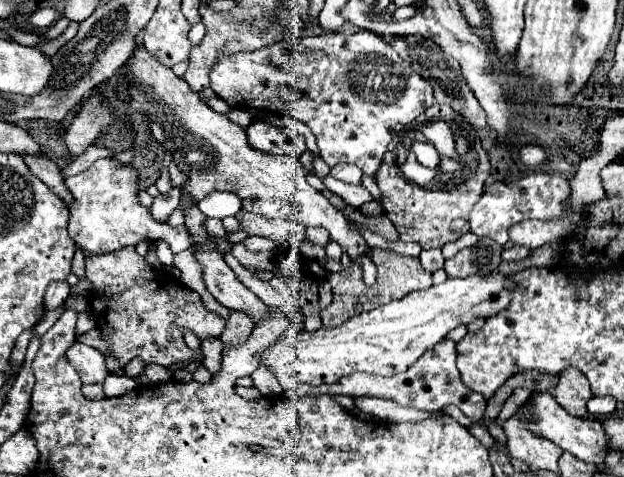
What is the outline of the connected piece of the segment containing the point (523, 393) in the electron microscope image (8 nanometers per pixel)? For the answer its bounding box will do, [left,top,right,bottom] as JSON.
[498,388,532,427]

